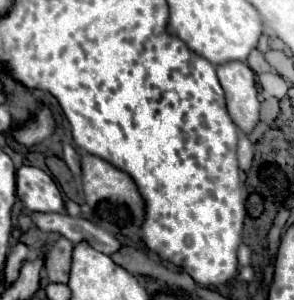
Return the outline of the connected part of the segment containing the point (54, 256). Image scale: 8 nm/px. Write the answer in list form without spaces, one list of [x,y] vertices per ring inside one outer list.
[[[59,237],[45,253],[45,273],[53,283],[67,283],[69,281],[69,267],[71,267],[71,251],[73,243],[65,237]]]

